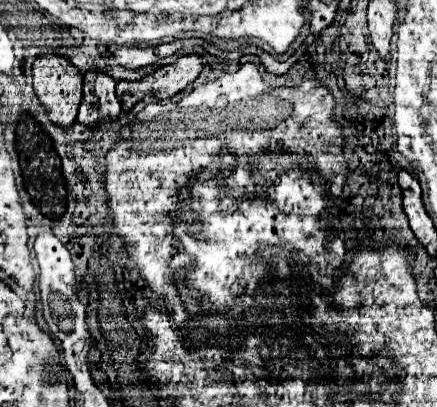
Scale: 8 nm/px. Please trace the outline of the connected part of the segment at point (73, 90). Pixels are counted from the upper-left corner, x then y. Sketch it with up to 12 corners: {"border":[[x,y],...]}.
{"border":[[66,57],[36,59],[34,93],[50,121],[76,121],[82,75]]}

